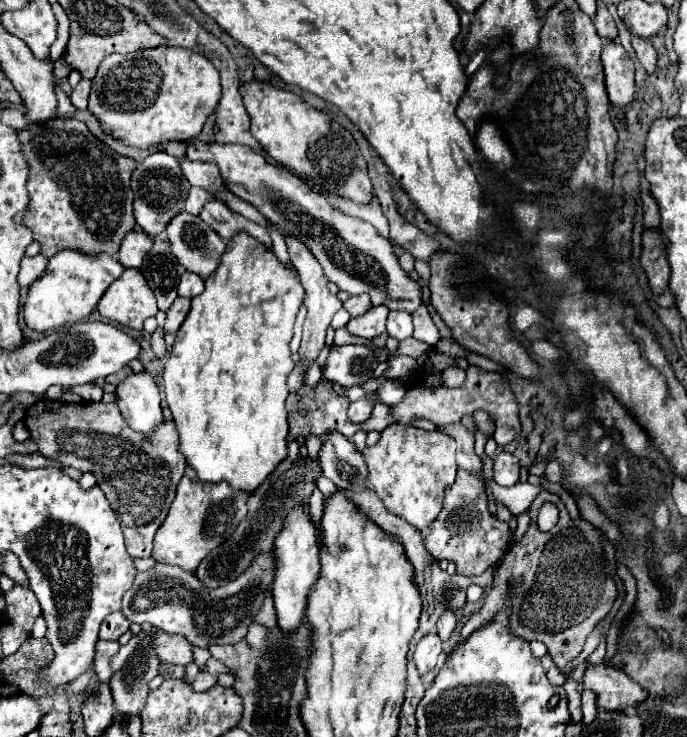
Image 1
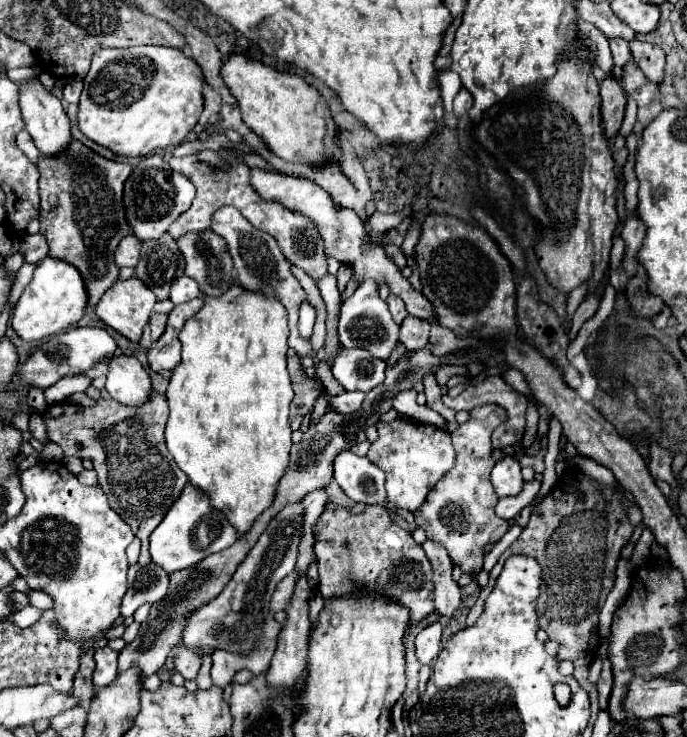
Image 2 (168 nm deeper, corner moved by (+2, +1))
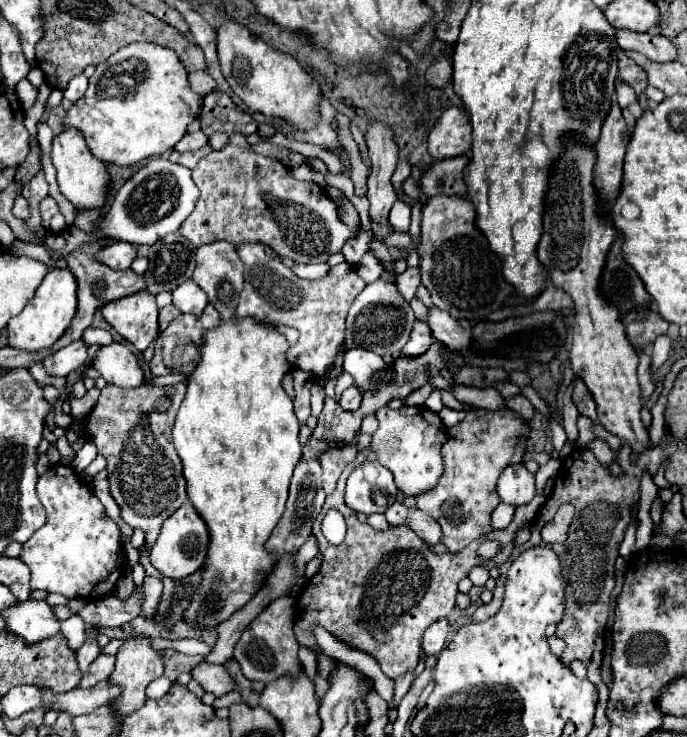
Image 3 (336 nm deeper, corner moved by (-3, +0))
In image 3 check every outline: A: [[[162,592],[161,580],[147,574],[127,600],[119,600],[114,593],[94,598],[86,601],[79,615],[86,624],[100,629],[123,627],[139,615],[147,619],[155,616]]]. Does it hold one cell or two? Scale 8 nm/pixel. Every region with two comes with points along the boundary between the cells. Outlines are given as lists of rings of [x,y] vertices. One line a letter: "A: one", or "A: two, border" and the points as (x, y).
A: two, border (138, 585), (142, 588), (144, 594), (140, 614)

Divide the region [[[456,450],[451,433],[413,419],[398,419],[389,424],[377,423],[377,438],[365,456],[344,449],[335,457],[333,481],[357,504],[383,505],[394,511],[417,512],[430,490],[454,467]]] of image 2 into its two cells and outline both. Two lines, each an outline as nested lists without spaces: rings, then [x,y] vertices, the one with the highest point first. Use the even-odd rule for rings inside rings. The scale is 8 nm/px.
[[[398,419],[389,424],[377,423],[377,438],[365,457],[385,473],[388,509],[415,513],[425,504],[430,490],[454,467],[456,450],[448,431],[413,419]]]
[[[344,449],[335,457],[333,481],[357,504],[388,507],[385,473],[368,458],[356,455],[351,449]]]

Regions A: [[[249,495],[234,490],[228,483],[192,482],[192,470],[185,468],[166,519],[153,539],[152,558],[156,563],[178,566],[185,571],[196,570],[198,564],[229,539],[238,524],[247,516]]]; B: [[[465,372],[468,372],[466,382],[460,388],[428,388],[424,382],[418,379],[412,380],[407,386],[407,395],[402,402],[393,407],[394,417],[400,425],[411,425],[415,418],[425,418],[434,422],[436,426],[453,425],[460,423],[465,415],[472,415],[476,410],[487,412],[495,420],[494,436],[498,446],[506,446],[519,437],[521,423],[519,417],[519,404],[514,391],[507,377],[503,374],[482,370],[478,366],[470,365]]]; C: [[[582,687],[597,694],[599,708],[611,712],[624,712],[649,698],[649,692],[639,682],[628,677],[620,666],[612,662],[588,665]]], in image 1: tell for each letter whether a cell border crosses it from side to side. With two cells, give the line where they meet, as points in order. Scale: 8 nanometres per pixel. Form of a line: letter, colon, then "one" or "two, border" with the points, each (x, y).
A: one
B: one
C: one

